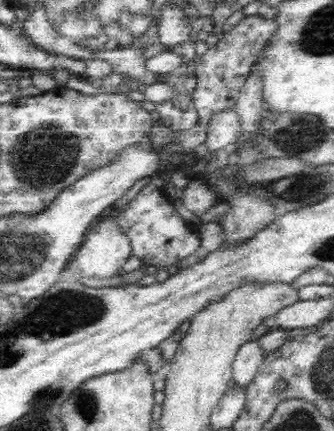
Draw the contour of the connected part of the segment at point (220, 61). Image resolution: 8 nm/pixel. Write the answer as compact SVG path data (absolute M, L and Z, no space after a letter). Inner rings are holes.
M248 16L248 20L246 20L245 17L244 22L240 21L239 23L240 24L236 24L230 32L226 33L216 46L210 47L205 54L199 56L194 71L196 86L194 86L193 92L166 87L164 81L148 83L146 88L144 88L143 94L145 100L155 105L172 102L172 100L178 98L178 96L186 96L186 98L190 100L190 104L194 106L194 110L196 110L197 121L192 128L174 131L174 137L179 138L179 143L177 146L167 147L167 157L173 151L183 148L182 152L184 152L185 157L183 157L182 160L187 159L192 155L193 148L200 144L200 142L204 142L210 116L212 116L214 112L222 110L224 106L234 106L234 104L237 103L239 86L242 84L251 62L254 60L254 55L262 48L262 44L279 30L279 24L270 22L270 20L262 20L262 18L258 18L258 16L252 16L252 26L250 26L250 16ZM186 152L189 153L188 156L186 156Z

